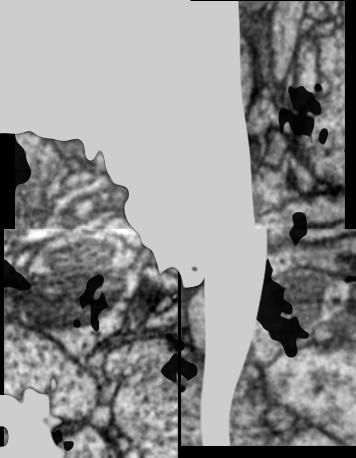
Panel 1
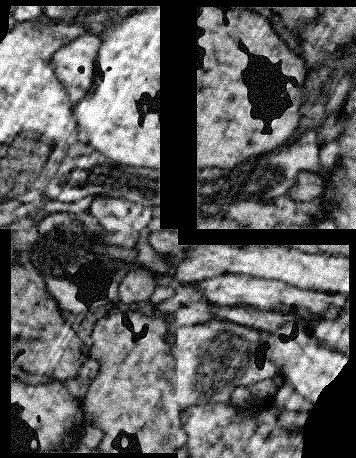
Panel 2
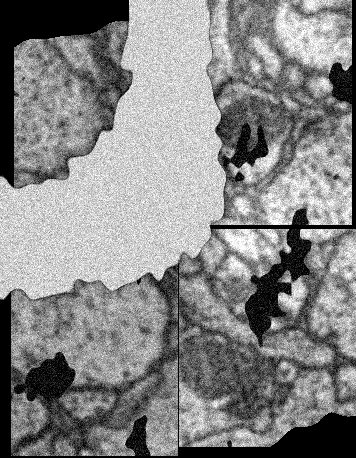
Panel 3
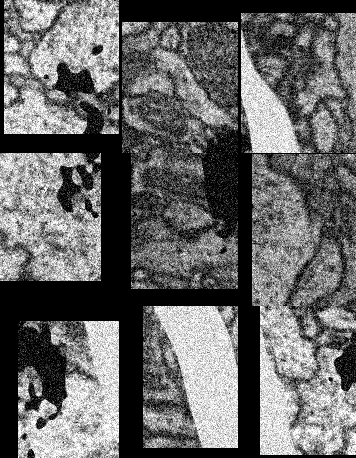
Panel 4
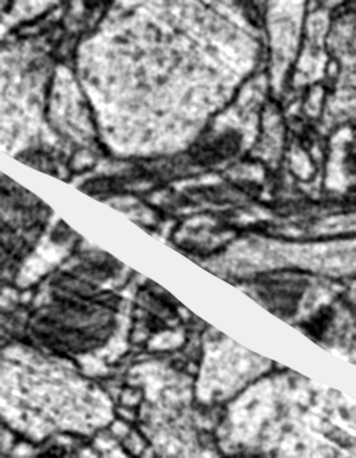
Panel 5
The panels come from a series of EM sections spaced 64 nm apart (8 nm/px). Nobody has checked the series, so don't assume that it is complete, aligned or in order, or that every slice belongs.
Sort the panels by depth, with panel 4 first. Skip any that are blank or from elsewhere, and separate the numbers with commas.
4, 5, 1, 2, 3

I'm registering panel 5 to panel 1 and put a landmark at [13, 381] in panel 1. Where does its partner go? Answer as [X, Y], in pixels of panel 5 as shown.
[17, 397]

